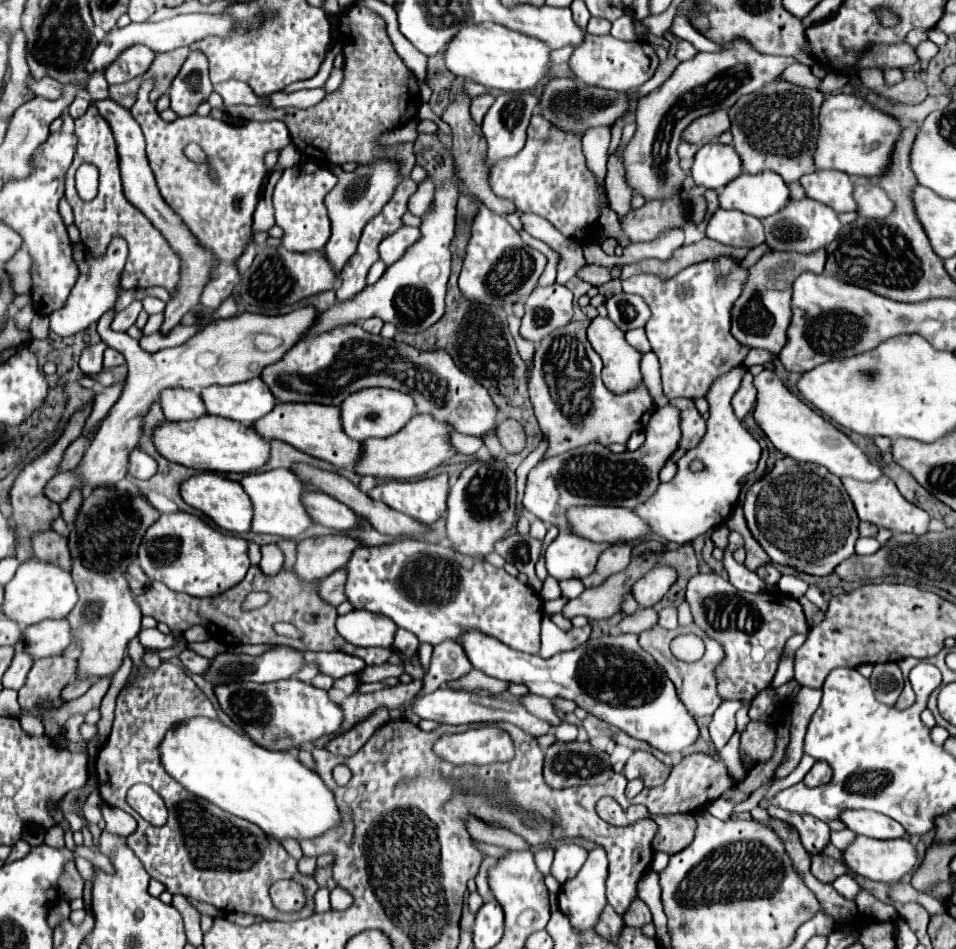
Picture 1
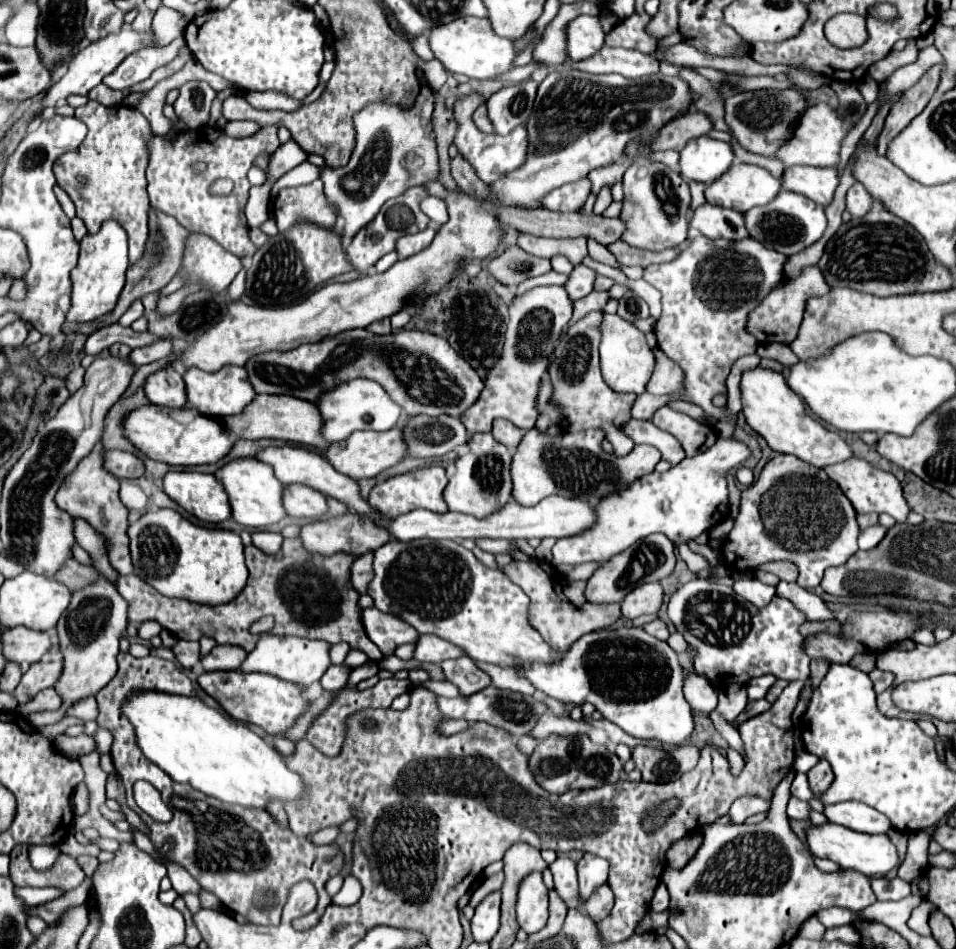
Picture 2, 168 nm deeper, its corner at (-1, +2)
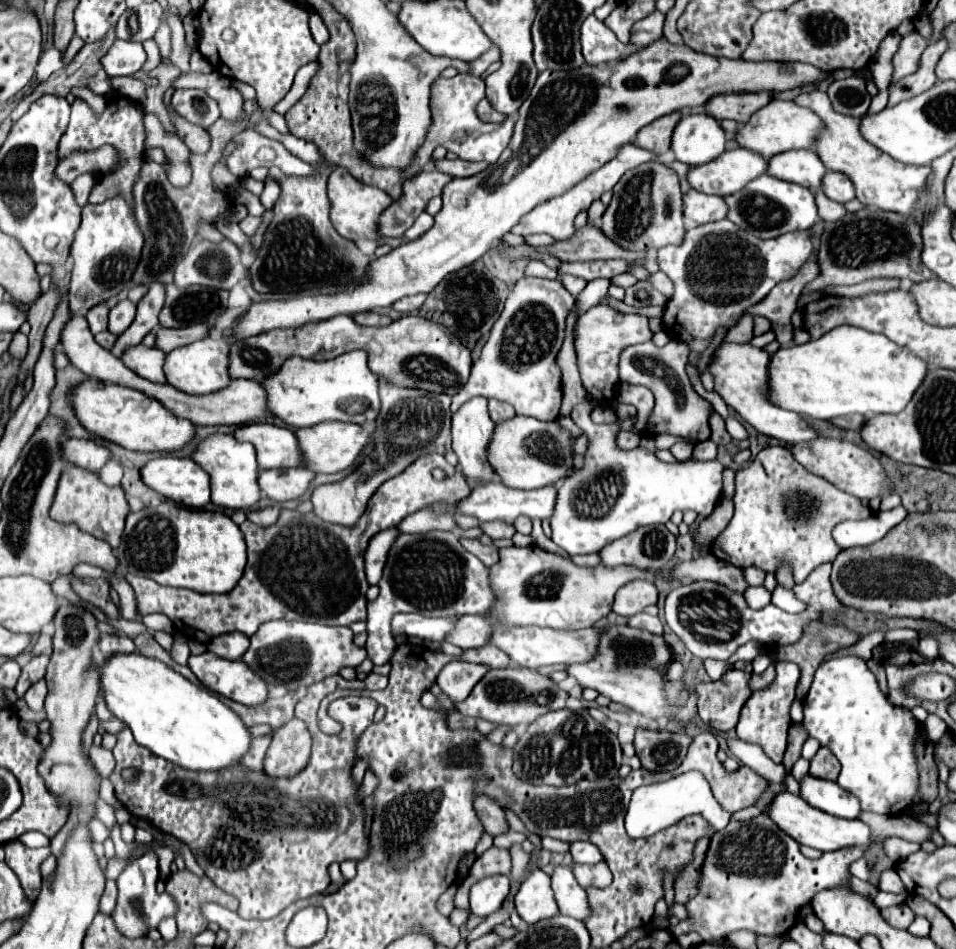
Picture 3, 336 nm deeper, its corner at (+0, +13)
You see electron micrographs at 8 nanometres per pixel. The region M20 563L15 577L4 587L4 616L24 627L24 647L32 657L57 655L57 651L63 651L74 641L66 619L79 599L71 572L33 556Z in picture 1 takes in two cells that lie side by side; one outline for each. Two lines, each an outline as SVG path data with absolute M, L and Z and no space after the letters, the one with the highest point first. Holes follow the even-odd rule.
M33 556L20 563L15 577L4 587L4 616L22 627L40 623L44 619L67 618L79 599L71 572Z
M66 618L44 619L23 629L24 647L26 651L39 659L57 655L73 643L73 633Z

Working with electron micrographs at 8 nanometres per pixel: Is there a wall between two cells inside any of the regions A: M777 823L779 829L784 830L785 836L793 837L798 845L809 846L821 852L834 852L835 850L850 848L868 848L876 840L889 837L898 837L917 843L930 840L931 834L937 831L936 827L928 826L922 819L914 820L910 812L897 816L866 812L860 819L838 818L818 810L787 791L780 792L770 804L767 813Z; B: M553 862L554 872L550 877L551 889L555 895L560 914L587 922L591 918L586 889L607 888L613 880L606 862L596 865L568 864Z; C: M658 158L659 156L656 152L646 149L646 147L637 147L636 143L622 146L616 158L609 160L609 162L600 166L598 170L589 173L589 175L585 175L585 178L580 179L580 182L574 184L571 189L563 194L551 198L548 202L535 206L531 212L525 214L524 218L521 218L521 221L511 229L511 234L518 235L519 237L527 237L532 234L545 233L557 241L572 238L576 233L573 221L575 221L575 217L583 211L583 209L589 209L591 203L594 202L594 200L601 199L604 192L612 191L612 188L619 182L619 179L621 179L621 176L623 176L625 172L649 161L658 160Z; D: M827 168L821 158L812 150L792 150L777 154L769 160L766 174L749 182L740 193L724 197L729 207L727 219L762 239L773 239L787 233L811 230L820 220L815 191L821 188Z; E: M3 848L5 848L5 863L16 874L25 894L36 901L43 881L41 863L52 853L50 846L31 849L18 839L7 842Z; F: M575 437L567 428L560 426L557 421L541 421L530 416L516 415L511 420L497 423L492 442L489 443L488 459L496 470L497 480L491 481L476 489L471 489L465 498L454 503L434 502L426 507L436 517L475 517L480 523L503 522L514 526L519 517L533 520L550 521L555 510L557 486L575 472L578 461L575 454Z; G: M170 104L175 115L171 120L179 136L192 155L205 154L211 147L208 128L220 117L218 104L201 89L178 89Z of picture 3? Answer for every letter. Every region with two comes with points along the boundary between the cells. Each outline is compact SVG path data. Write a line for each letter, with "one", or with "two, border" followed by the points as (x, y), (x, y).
A: two, border (859, 819), (871, 828), (871, 837), (874, 840)
B: two, border (572, 865), (572, 873), (576, 881), (585, 889)
C: one
D: two, border (766, 173), (784, 181), (799, 183), (814, 192)
E: one
F: two, border (498, 478), (504, 485), (521, 490), (537, 489), (550, 484), (554, 485)
G: two, border (175, 114), (177, 113), (192, 123), (207, 129)

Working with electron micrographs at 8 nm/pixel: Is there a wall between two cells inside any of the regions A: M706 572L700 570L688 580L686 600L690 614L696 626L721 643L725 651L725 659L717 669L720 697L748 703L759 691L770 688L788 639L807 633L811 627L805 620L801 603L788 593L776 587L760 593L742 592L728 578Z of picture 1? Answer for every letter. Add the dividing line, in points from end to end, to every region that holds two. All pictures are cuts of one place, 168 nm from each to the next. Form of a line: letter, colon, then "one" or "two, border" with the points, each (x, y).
A: one

